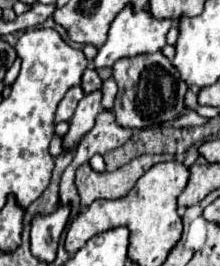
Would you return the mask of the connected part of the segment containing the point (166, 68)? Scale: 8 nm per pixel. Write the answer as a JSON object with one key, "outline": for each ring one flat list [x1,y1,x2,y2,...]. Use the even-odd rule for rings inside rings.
{"outline":[[161,51,149,55,135,55,133,59,119,59,113,65,113,79,119,87,115,99,115,121,127,129,145,129,145,127,159,127,165,123,177,121,185,109,185,95,189,85,177,75,171,59,167,59]]}

